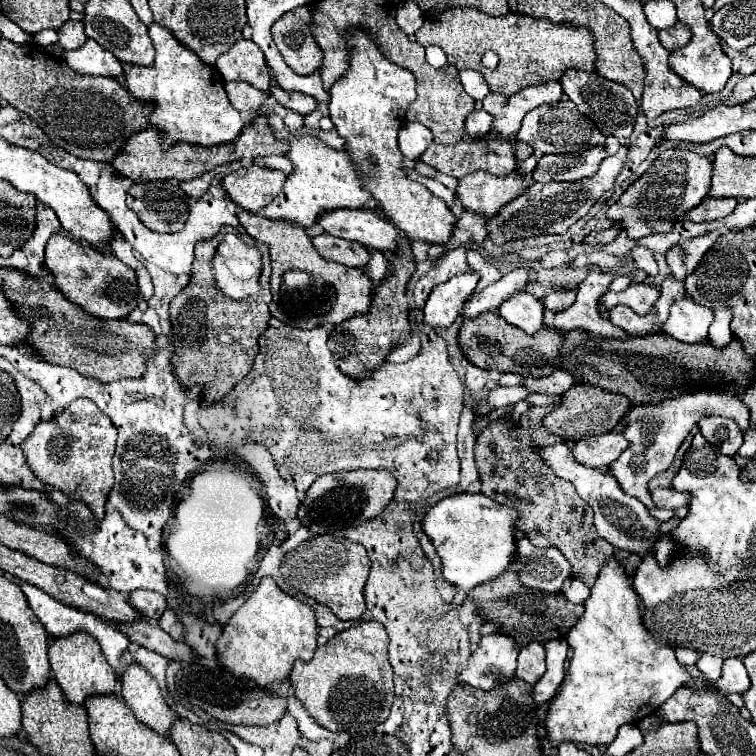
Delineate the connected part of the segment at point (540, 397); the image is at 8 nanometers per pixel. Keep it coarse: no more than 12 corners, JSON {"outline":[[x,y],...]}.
{"outline":[[530,394],[532,406],[554,406],[560,396]]}

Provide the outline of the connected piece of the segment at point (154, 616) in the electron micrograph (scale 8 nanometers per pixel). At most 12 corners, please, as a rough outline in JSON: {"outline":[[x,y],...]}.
{"outline":[[134,590],[130,604],[148,620],[160,620],[168,602],[152,590]]}

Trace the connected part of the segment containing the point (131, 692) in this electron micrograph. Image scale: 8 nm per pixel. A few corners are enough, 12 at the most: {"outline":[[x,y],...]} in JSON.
{"outline":[[130,664],[122,698],[140,722],[168,734],[174,716],[158,682]]}

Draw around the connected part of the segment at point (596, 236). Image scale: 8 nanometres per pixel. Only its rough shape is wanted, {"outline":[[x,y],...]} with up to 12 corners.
{"outline":[[614,228],[592,232],[584,238],[586,244],[604,244],[618,234]]}

